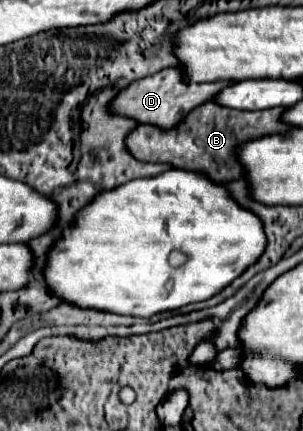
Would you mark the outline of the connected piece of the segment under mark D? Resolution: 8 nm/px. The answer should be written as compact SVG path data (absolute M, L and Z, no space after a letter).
M169 67L159 71L157 75L133 81L127 89L123 89L115 101L113 111L125 117L133 117L139 123L151 123L161 129L171 129L185 117L185 113L191 113L197 105L211 101L219 89L225 89L227 85L233 85L235 81L217 81L217 83L187 83L187 73L183 67Z

